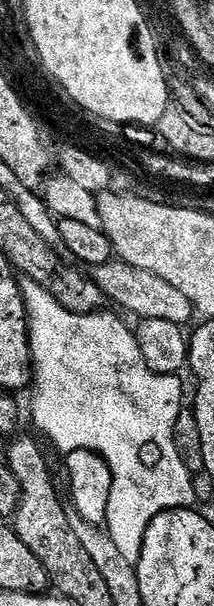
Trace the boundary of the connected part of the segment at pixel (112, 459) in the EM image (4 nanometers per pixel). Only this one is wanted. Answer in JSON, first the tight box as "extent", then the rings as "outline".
{"extent":[18,278,197,564],"outline":[[[21,278],[18,283],[18,295],[24,298],[23,314],[26,316],[28,325],[28,347],[32,351],[32,375],[34,378],[30,383],[32,391],[32,419],[36,422],[36,427],[57,447],[61,453],[70,451],[93,451],[98,453],[106,461],[106,465],[112,474],[112,488],[110,489],[110,505],[108,506],[108,517],[106,520],[106,530],[114,539],[114,544],[118,545],[119,552],[132,564],[140,560],[142,553],[142,541],[146,537],[146,529],[154,517],[158,517],[164,511],[174,511],[177,509],[192,509],[197,506],[197,500],[192,484],[193,474],[183,463],[182,457],[175,447],[175,422],[178,421],[179,413],[185,406],[184,403],[184,383],[180,375],[159,375],[154,373],[142,361],[142,349],[138,349],[135,330],[131,326],[127,327],[119,314],[111,315],[108,309],[95,311],[93,315],[79,315],[73,311],[66,310],[42,285],[38,285],[32,279]]]}

